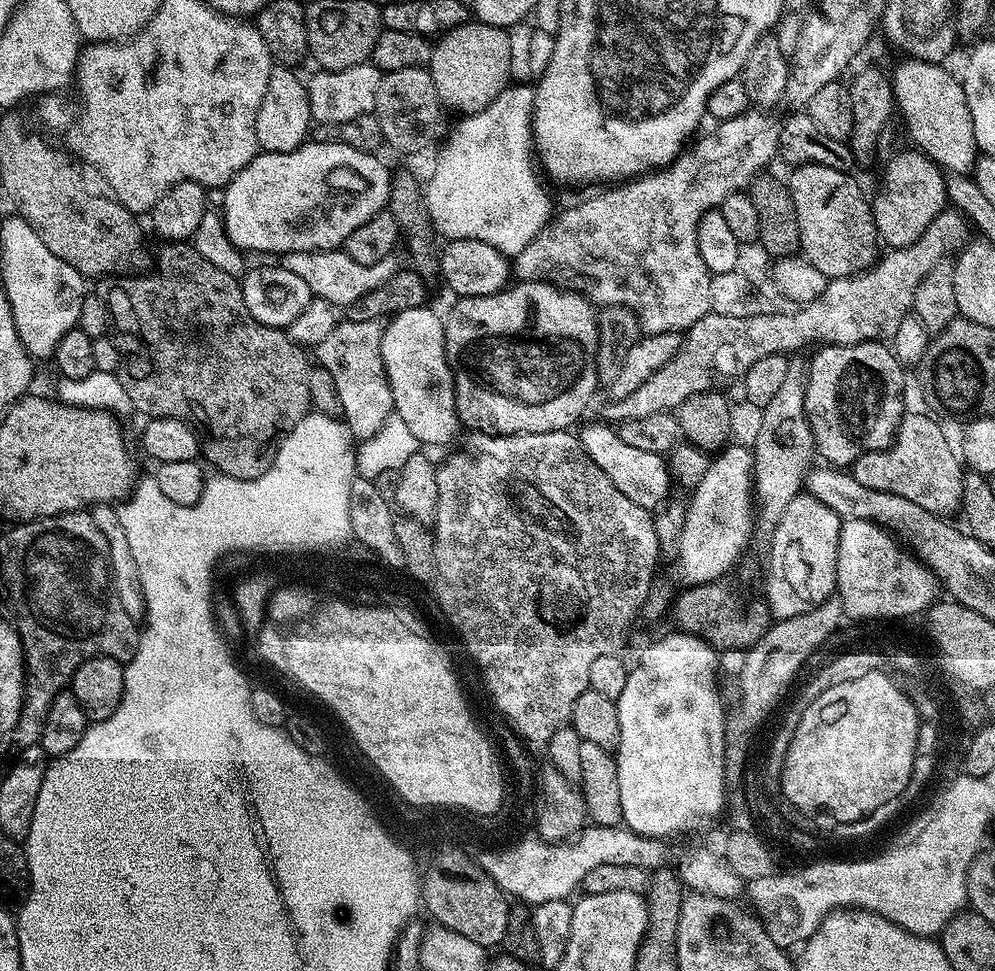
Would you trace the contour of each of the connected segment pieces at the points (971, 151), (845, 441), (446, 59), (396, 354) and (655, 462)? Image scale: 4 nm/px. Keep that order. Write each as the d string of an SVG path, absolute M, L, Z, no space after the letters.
M904 58L904 61L890 76L892 82L892 95L895 107L904 115L904 124L912 135L911 142L919 151L923 152L940 166L945 173L960 172L971 173L978 159L978 149L974 138L974 118L970 118L970 106L966 102L963 83L956 80L940 64L932 64L928 60Z
M867 340L865 344L821 348L810 360L806 414L819 459L832 466L850 466L862 454L888 448L896 439L896 430L906 414L905 369L884 342Z
M469 22L450 30L435 41L432 61L426 65L434 78L438 98L445 109L465 108L465 113L480 112L512 80L510 74L510 38L505 29L493 24Z
M425 306L414 310L402 310L402 314L387 321L380 337L380 357L388 375L388 386L392 391L392 407L395 415L410 426L410 434L421 445L448 444L462 429L460 412L456 409L456 378L444 341L444 322L441 313L431 312Z
M611 423L588 424L581 432L578 432L580 445L586 450L586 454L630 498L630 502L638 502L638 506L649 510L655 509L655 504L660 503L668 492L668 480L670 481L670 468L664 456L650 454L650 450L638 450L634 446L626 446L622 442L619 431Z

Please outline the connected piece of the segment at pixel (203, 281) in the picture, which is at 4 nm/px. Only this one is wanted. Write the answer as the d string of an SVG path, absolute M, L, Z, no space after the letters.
M164 242L159 246L161 248L156 252L156 269L149 276L124 276L121 280L114 281L112 289L109 290L108 294L106 293L111 323L116 328L117 326L120 327L126 335L133 336L144 347L137 350L136 357L129 364L127 361L123 365L122 371L119 373L122 386L126 390L126 394L130 394L132 407L137 413L141 412L141 417L173 416L179 420L187 417L202 433L203 459L208 459L216 467L213 469L219 475L229 476L235 480L256 480L270 470L280 441L292 433L294 426L298 426L298 422L302 422L302 418L307 416L313 407L312 388L308 385L309 353L294 343L288 337L285 329L271 328L258 322L254 318L254 314L250 314L250 310L246 310L246 302L242 298L242 290L240 289L241 281L214 266L213 262L207 261L191 243Z

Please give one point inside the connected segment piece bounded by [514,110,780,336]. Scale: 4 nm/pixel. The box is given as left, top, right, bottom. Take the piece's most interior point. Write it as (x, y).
(636, 245)

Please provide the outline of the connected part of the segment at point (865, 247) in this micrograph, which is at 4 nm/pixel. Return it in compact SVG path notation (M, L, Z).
M798 164L791 171L792 173L786 176L786 183L790 190L790 198L794 198L794 210L798 214L800 252L803 259L829 278L854 276L866 268L871 268L878 259L878 233L869 197L864 197L859 182L854 178L855 175L821 164Z

